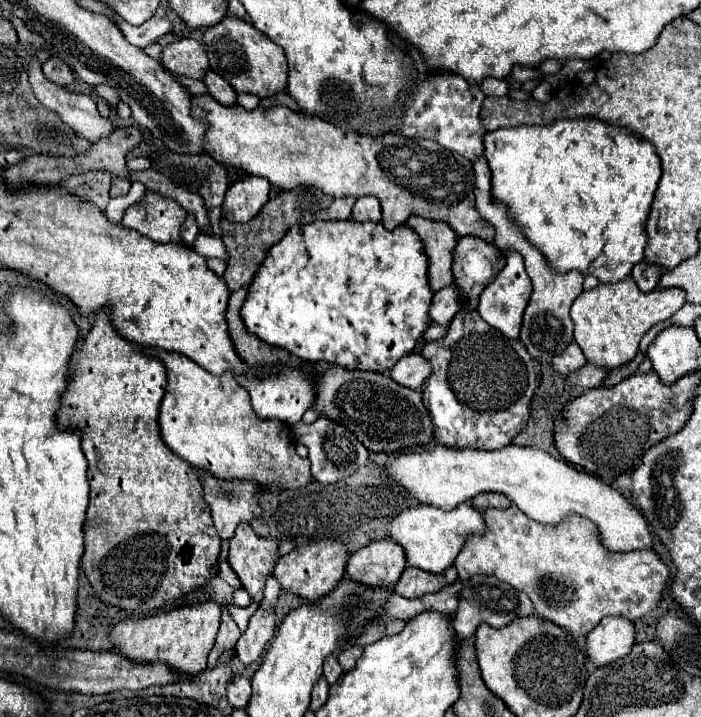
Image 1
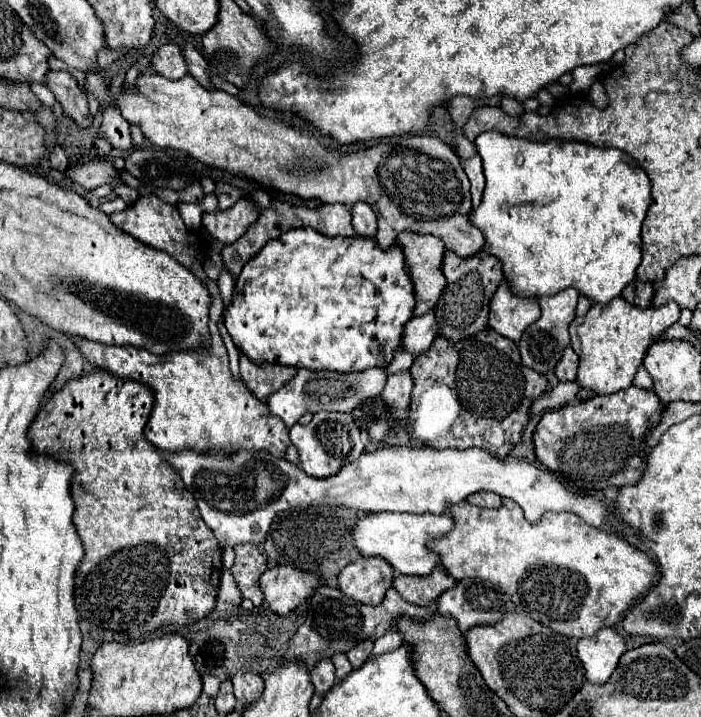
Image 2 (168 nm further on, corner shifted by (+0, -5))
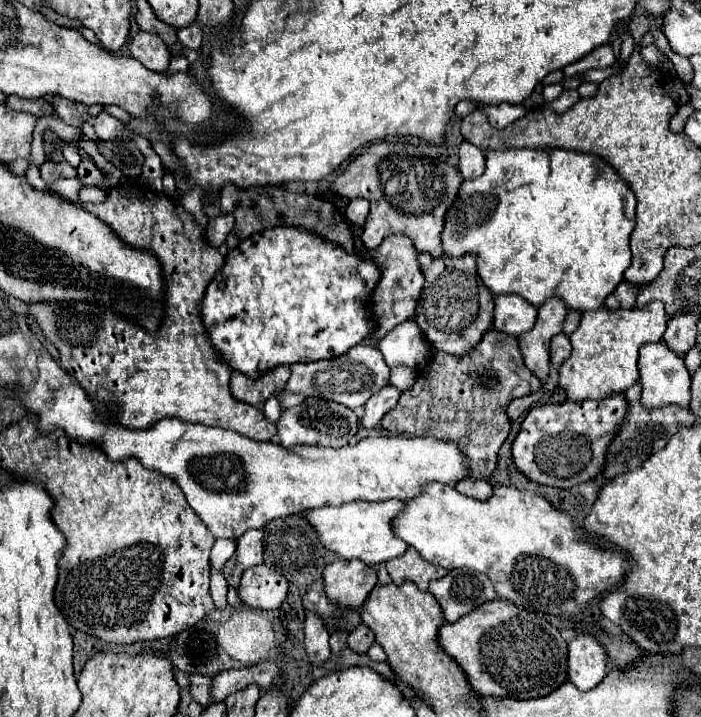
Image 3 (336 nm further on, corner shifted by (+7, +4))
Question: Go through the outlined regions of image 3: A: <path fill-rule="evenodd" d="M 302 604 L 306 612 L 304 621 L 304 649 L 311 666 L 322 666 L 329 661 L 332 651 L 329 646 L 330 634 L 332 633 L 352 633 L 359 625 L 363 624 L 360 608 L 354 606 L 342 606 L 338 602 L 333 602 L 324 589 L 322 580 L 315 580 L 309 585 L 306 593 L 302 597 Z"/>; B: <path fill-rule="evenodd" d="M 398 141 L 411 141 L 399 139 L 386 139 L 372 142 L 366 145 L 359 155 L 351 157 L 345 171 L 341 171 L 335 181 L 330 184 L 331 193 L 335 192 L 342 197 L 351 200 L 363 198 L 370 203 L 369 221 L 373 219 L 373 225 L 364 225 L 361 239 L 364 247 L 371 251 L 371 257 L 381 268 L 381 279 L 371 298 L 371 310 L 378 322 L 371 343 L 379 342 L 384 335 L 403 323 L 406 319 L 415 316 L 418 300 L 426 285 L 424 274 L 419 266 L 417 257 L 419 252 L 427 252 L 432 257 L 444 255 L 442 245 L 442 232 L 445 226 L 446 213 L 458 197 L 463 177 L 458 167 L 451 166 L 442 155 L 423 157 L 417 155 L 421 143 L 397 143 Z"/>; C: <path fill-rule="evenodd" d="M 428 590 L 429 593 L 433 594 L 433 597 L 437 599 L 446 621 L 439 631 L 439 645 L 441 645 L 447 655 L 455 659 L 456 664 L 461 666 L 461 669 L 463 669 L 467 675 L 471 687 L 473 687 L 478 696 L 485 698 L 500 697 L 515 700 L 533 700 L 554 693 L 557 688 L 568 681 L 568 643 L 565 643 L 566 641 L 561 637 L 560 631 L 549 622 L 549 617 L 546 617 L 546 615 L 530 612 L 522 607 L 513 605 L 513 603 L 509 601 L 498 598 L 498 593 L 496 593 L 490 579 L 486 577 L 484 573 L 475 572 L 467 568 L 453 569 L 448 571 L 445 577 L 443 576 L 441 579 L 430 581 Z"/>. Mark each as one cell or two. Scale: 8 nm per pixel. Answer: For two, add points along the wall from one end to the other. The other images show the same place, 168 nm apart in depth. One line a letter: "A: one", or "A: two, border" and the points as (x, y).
A: two, border (306, 612), (313, 612), (322, 621), (329, 634)
B: two, border (371, 251), (389, 234), (401, 232), (412, 240), (414, 248), (418, 252)
C: two, border (497, 598), (495, 597), (483, 603), (470, 612), (463, 614), (457, 620), (446, 622)

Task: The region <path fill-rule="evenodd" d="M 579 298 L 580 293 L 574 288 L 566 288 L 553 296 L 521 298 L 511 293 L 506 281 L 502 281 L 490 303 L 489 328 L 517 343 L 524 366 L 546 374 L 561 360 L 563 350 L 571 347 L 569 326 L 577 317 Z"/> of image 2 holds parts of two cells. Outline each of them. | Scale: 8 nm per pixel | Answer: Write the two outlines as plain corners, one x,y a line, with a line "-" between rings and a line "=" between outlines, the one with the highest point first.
502,281
490,303
489,328
519,343
525,330
539,320
540,315
537,299
516,296
506,281
=
566,288
553,296
537,298
541,308
540,318
528,326
517,343
524,366
540,374
546,374
555,368
558,361
561,360
563,350
571,347
569,326
577,317
579,298
581,298
580,293
574,288

